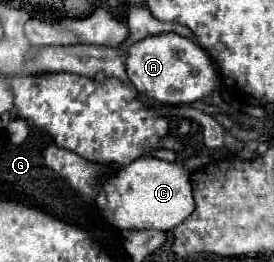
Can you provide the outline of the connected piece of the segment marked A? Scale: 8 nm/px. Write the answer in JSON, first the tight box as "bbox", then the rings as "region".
{"bbox":[126,33,220,105],"region":[[[178,33],[148,35],[128,47],[126,73],[134,87],[158,105],[184,105],[194,103],[214,89],[220,89],[220,79],[212,67],[208,53]]]}

